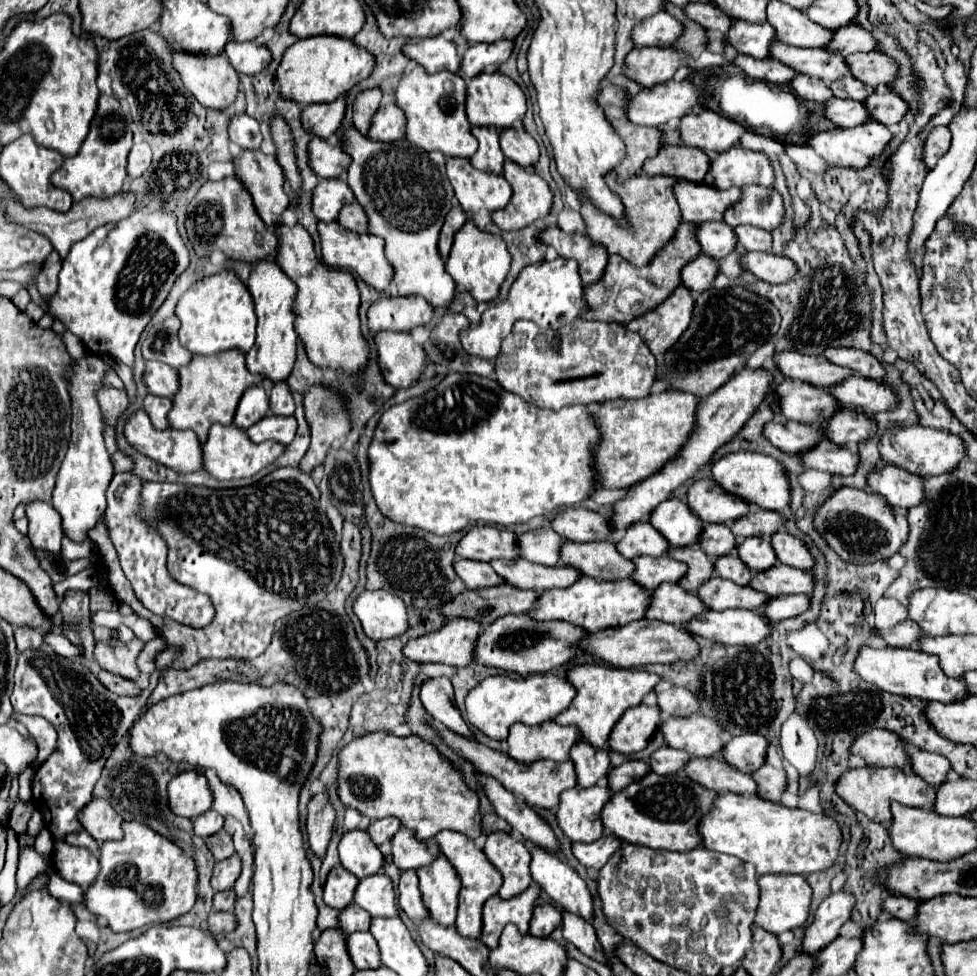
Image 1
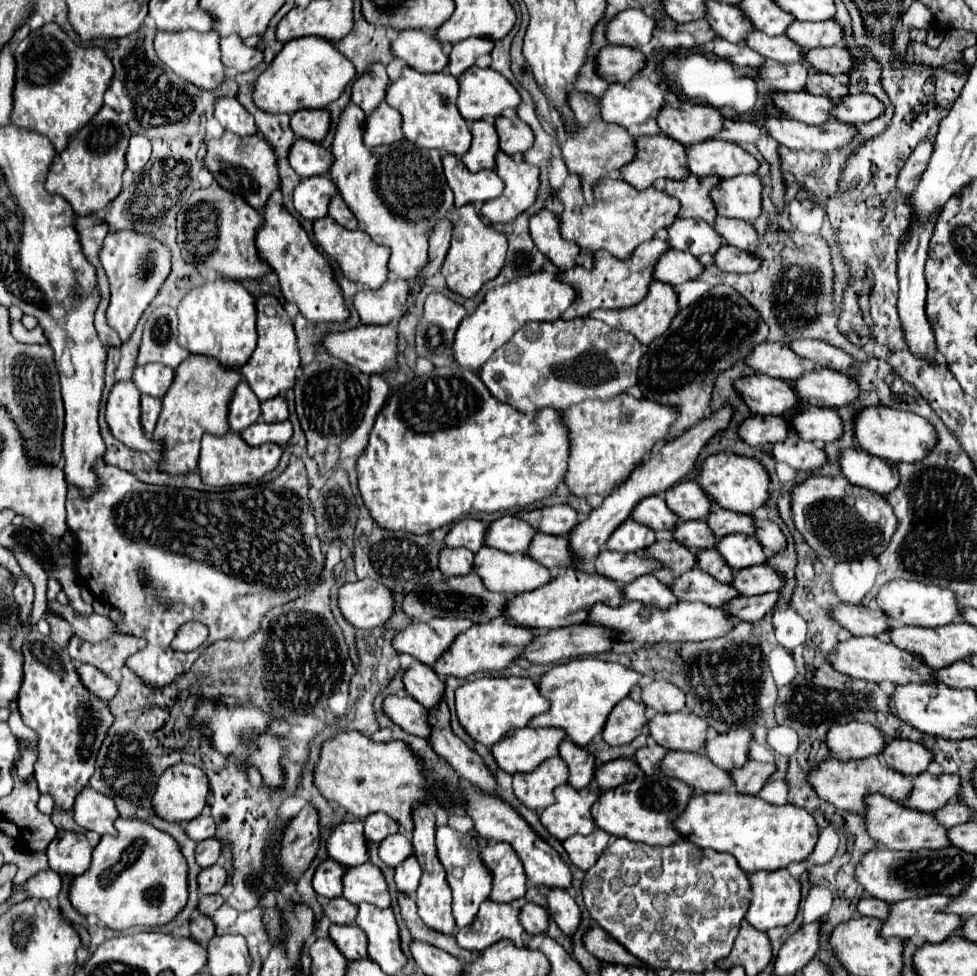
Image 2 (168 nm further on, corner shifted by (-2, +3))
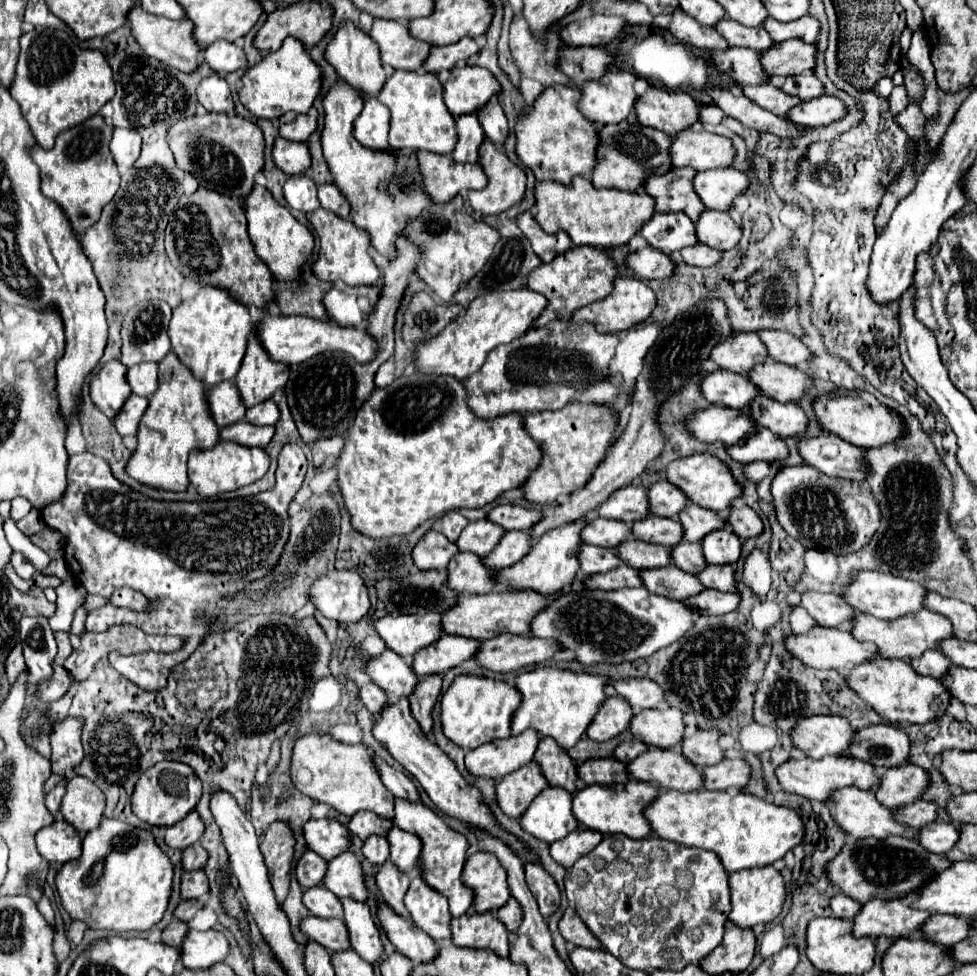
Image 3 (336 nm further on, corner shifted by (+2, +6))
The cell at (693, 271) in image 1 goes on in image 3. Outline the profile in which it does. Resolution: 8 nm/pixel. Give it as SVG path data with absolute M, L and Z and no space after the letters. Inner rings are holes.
M643 248L627 256L627 268L635 270L643 280L665 280L673 276L675 262L669 254L657 252L657 248Z

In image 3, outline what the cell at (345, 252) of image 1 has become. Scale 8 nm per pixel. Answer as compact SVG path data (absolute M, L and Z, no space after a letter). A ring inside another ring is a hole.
M319 208L307 214L307 220L311 222L311 226L315 228L317 236L319 236L319 258L313 264L313 272L317 274L317 278L327 280L327 282L337 282L343 280L349 286L361 286L361 284L377 284L381 278L379 268L375 266L373 258L369 256L369 234L361 228L355 228L349 220L341 220L339 216L335 216L333 212Z

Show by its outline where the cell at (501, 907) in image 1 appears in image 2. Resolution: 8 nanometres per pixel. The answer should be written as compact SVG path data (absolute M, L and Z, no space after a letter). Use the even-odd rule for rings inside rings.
M483 901L475 921L469 927L457 931L455 939L459 947L469 951L483 951L485 947L509 939L515 947L523 947L523 927L519 925L519 911L507 903Z

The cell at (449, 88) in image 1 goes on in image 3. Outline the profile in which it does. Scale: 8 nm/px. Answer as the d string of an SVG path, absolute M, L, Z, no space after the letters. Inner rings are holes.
M395 70L395 74L385 82L377 96L391 110L391 148L405 150L429 150L437 154L451 154L457 142L455 118L447 112L443 104L443 84L435 74L417 74L409 70Z

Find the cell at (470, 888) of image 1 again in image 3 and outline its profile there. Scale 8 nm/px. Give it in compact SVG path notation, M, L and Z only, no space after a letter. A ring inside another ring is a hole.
M395 798L395 818L393 822L403 828L403 830L409 830L413 832L415 836L421 838L423 842L423 850L421 850L421 866L425 870L425 882L435 888L437 892L441 892L443 896L447 896L449 900L449 912L453 918L457 916L463 916L471 910L471 904L473 904L473 894L471 894L471 888L465 888L465 884L461 882L461 872L463 872L463 866L465 866L465 858L467 858L467 848L469 848L469 842L467 838L449 828L431 808L423 806L423 804L413 804L413 802L407 802L407 800L397 800Z

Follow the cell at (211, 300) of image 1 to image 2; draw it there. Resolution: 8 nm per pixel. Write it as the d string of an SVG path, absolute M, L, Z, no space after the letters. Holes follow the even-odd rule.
M217 279L189 291L177 307L179 315L179 345L189 353L207 355L219 361L225 369L243 367L255 351L257 331L255 331L255 305L249 291L227 279Z

